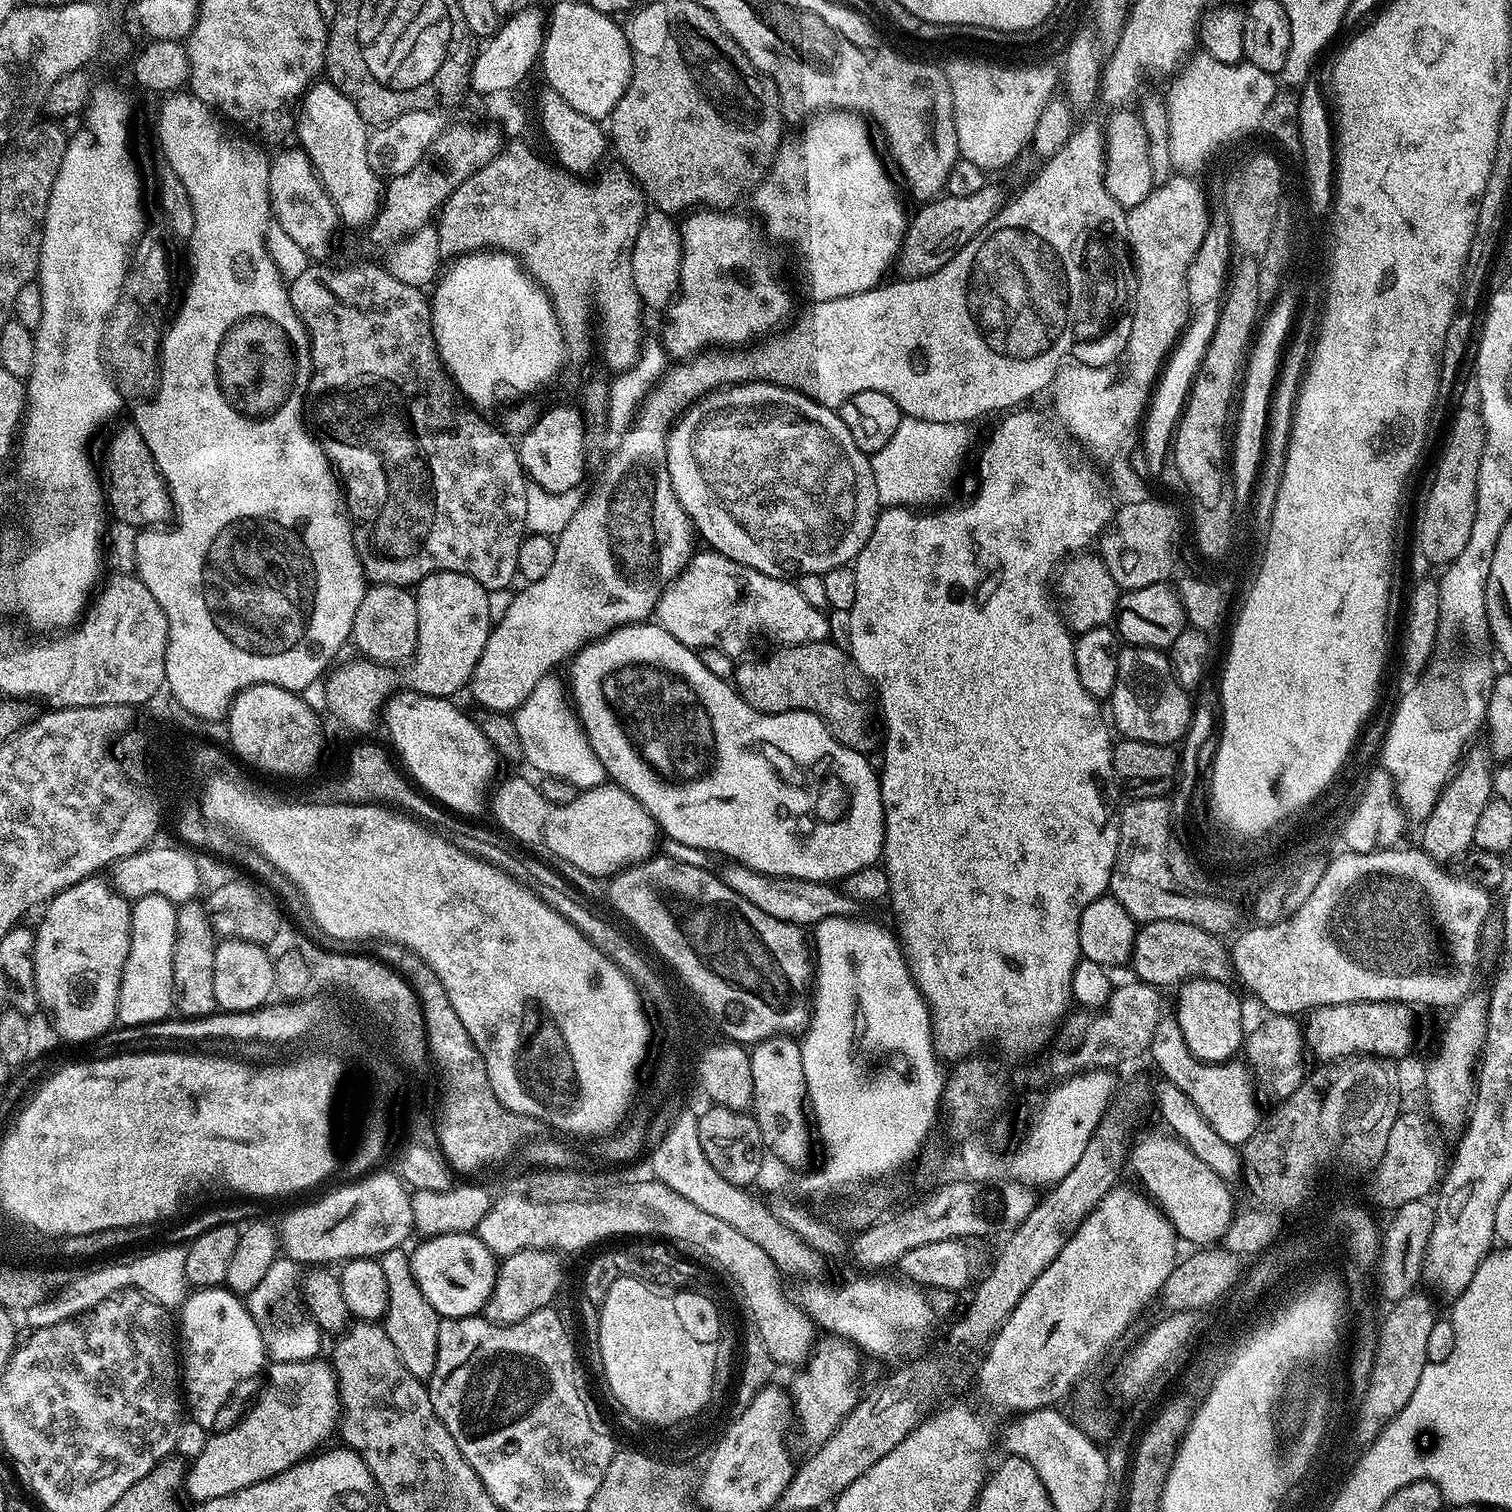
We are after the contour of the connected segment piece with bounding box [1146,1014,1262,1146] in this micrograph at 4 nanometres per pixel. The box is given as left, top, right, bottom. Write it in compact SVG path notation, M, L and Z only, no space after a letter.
M1161 1015L1160 1021L1154 1026L1154 1038L1150 1038L1146 1049L1147 1055L1152 1055L1152 1060L1156 1063L1156 1068L1161 1072L1163 1079L1174 1086L1178 1086L1179 1090L1187 1095L1198 1106L1199 1113L1210 1122L1210 1126L1214 1128L1215 1133L1222 1138L1223 1142L1228 1142L1235 1146L1243 1146L1246 1141L1256 1133L1256 1129L1262 1123L1262 1112L1260 1116L1260 1108L1256 1105L1256 1088L1257 1081L1254 1079L1254 1072L1247 1063L1239 1064L1239 1059L1233 1058L1225 1060L1223 1064L1207 1064L1205 1060L1200 1060L1186 1046L1186 1038L1182 1038L1182 1026L1178 1026L1175 1015Z

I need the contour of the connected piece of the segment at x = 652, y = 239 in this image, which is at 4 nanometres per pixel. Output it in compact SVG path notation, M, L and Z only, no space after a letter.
M655 210L645 211L644 221L638 230L638 238L634 238L634 254L632 269L634 270L634 286L640 295L640 303L645 309L667 309L676 299L680 291L680 271L682 270L682 242L680 241L680 224L669 213Z

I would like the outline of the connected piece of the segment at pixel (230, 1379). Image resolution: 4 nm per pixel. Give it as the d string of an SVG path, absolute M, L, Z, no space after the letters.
M224 1286L195 1289L180 1305L182 1396L191 1420L198 1422L198 1426L211 1429L232 1391L243 1380L259 1372L261 1375L266 1364L266 1349L261 1325L256 1324L259 1324L257 1317L248 1311L247 1303Z

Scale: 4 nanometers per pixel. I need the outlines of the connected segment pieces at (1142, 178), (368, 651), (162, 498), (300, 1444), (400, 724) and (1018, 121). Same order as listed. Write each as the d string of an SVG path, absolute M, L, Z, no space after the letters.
M1116 112L1105 123L1102 128L1103 137L1103 164L1104 164L1104 185L1118 202L1121 208L1127 210L1138 206L1149 196L1154 187L1152 180L1152 152L1153 145L1148 143L1146 130L1142 126L1139 115L1132 112Z
M372 584L365 589L362 603L354 616L351 639L363 657L377 663L395 664L400 660L407 661L416 651L418 630L418 612L415 595L405 587L397 584Z
M135 426L120 428L108 444L108 476L106 472L106 504L117 521L129 524L137 530L152 530L173 519L174 505L168 483L160 472L146 438Z
M327 1359L277 1360L267 1365L266 1376L267 1372L268 1385L256 1405L233 1428L217 1436L209 1435L202 1454L191 1461L186 1492L193 1496L193 1501L234 1494L251 1484L279 1476L287 1468L309 1459L337 1431L342 1419L340 1387Z
M400 690L389 696L387 704L384 705L382 724L388 727L388 736L396 747L395 755L404 759L403 767L407 775L445 809L464 818L475 818L483 808L485 811L486 801L493 787L492 779L495 778L496 767L502 764L502 760L486 734L482 734L475 719L471 715L467 716L462 709L455 708L452 703L451 699L443 696L421 696L411 690Z
M952 60L943 70L950 86L959 159L974 162L988 174L1014 163L1024 147L1031 145L1042 110L1058 92L1057 69L1048 64L1041 68L1003 68L980 60Z

